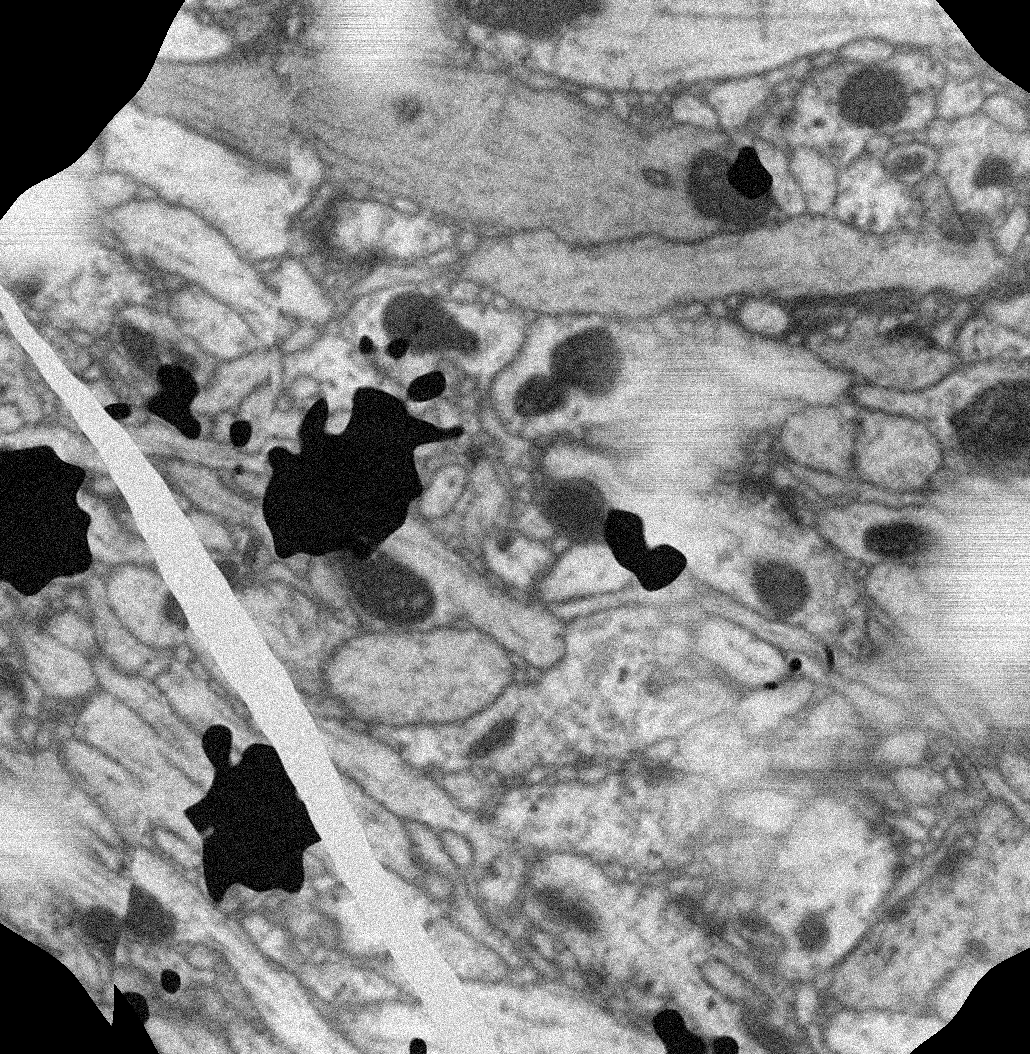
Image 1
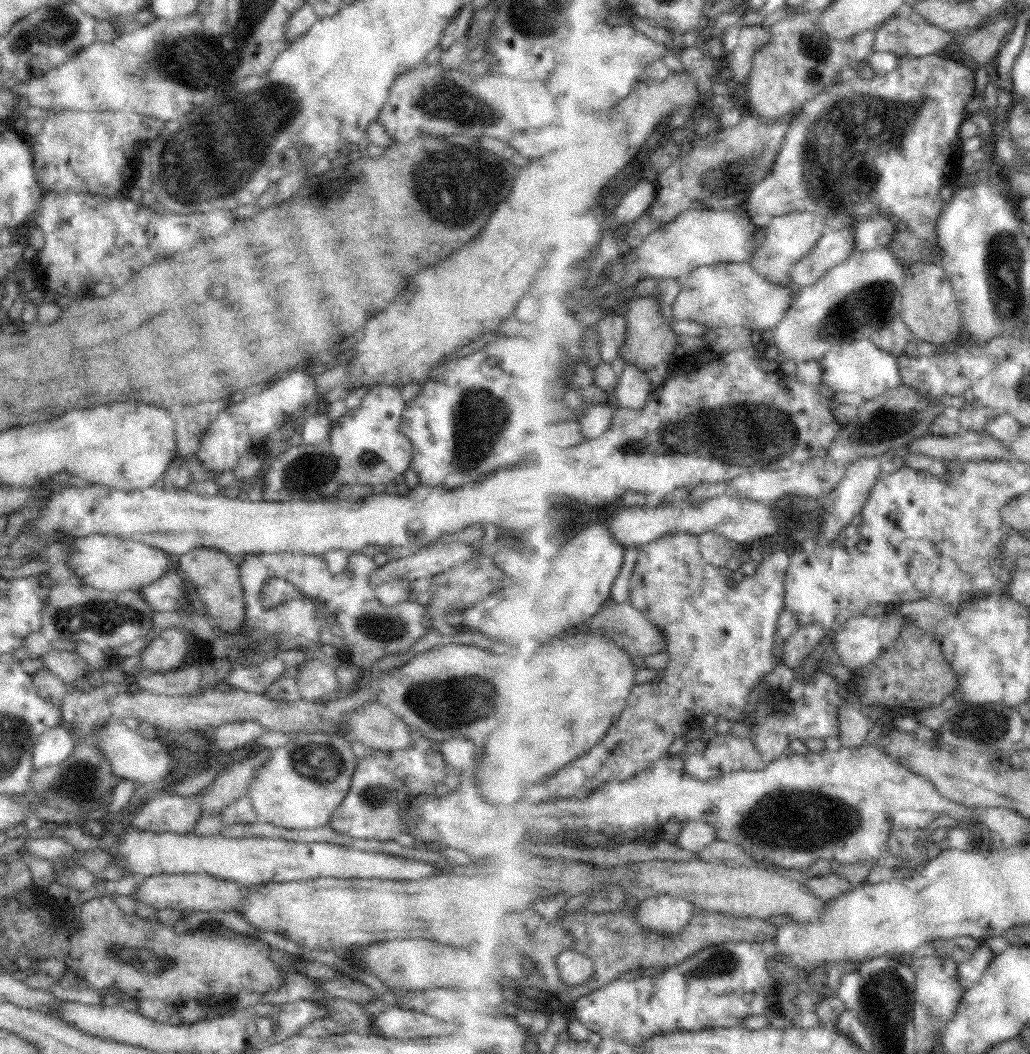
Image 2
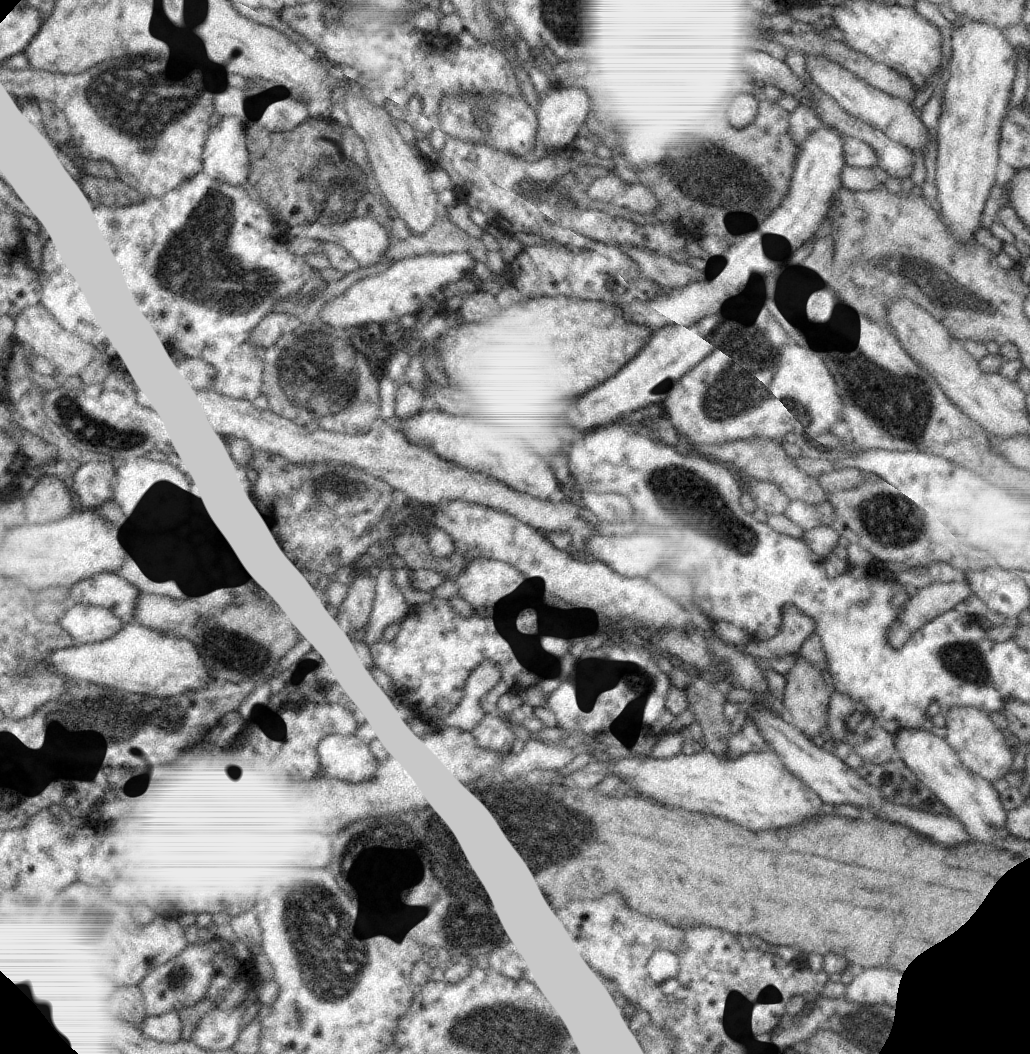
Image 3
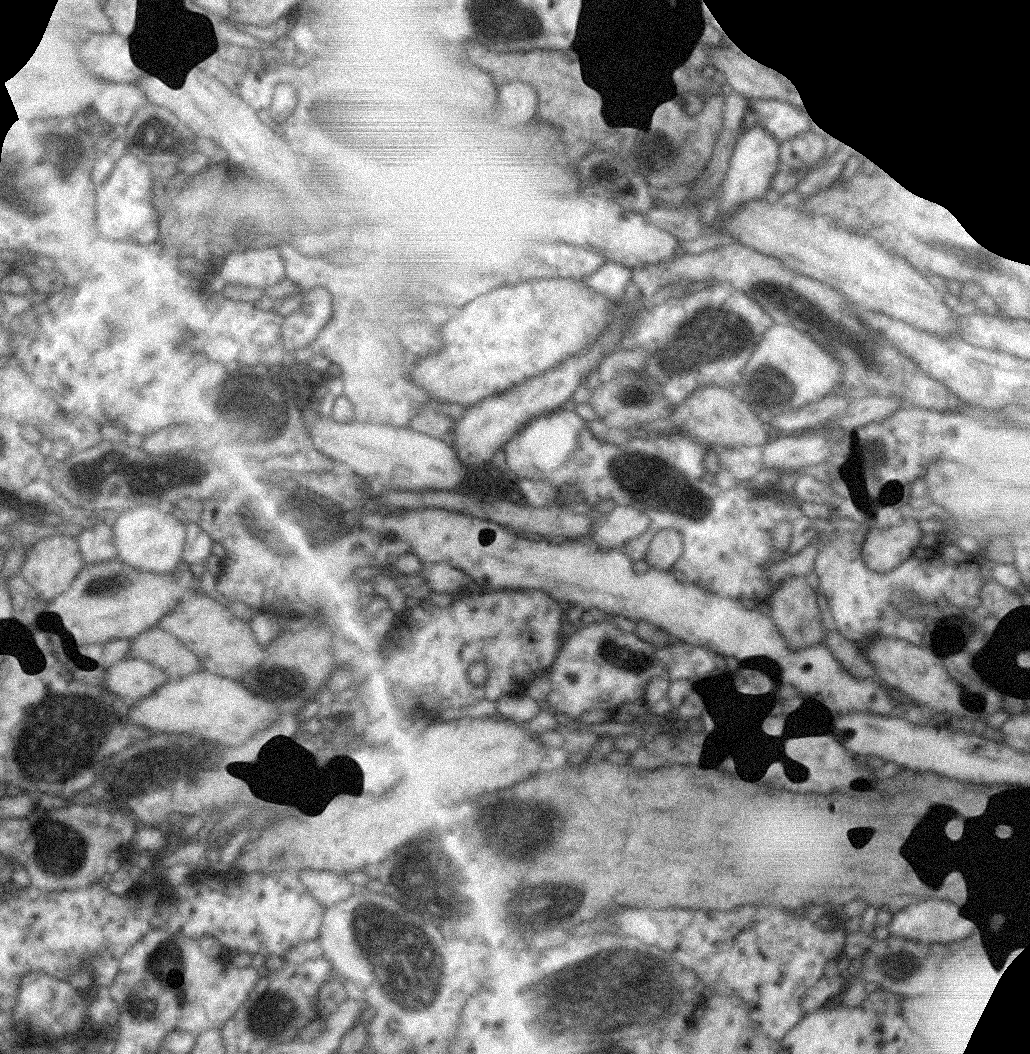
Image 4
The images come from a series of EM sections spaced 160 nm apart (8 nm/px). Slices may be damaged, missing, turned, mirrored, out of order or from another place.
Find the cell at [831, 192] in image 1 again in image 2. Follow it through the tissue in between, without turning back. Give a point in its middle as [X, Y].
[422, 102]

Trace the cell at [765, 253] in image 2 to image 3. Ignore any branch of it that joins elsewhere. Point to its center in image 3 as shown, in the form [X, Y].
[87, 624]

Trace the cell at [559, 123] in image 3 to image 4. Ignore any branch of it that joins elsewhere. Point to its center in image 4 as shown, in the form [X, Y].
[517, 102]

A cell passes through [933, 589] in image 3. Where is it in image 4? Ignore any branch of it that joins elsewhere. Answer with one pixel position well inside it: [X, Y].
[882, 549]

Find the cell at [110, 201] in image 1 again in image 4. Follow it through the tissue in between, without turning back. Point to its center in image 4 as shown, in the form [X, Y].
[1023, 732]

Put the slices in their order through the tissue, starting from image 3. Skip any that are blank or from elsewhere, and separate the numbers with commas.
3, 4, 2, 1

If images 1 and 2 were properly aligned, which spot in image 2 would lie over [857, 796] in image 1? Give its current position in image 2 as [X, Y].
[951, 559]

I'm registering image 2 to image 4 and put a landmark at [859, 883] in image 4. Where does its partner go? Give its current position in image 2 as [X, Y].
[47, 344]

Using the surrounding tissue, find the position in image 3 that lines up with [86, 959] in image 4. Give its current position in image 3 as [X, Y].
[16, 894]

